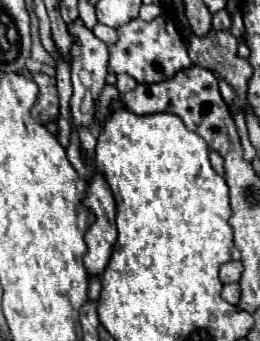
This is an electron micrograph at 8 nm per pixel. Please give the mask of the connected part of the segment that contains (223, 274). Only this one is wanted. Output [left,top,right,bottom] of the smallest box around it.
[219,260,243,284]

